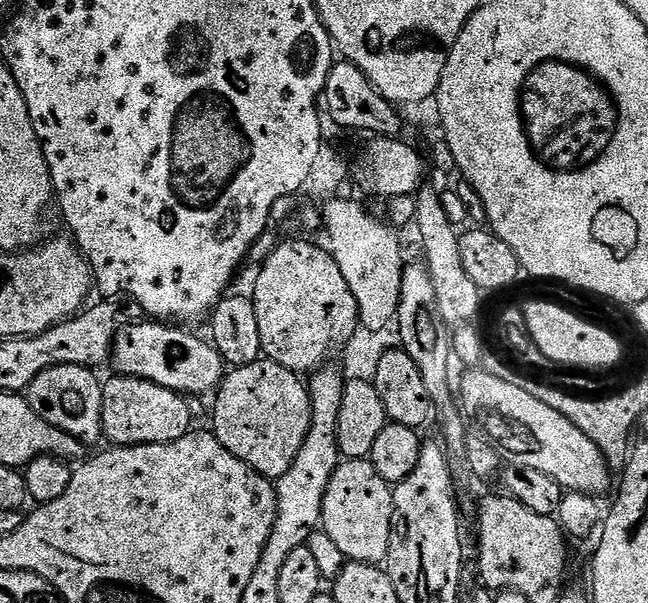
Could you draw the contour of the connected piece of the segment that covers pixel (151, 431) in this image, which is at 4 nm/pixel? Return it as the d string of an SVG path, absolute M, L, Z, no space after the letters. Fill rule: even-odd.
M113 375L111 379L102 384L103 439L109 445L172 444L193 431L192 408L181 393L133 376Z

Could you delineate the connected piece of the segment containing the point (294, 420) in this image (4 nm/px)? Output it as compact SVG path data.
M261 358L241 368L232 368L220 382L215 393L216 405L212 408L211 431L222 442L234 458L246 462L258 474L273 482L280 479L290 466L294 466L294 458L298 458L298 450L306 442L306 434L310 434L310 394L308 384L297 373L286 370L286 366L278 366L278 362Z

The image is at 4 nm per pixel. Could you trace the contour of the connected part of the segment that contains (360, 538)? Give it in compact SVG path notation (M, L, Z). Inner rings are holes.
M371 459L344 460L326 486L322 506L322 530L342 549L345 561L353 564L383 565L390 550L392 533L392 489L374 470Z

